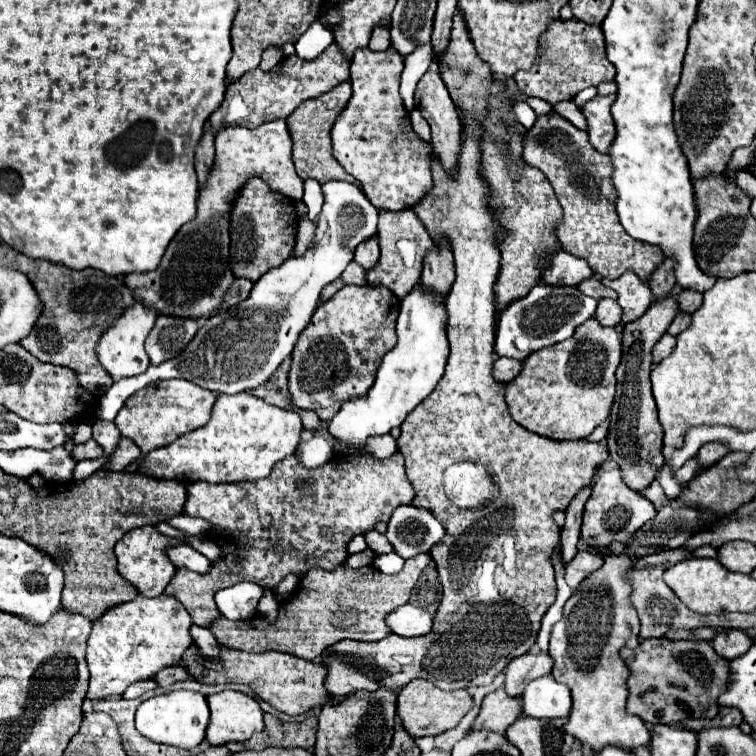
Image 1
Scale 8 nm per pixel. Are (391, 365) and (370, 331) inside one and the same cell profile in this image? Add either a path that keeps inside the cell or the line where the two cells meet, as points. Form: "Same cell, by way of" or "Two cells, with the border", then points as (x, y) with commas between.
Two cells, with the border (332, 418), (348, 400), (364, 397), (368, 390), (372, 388), (382, 358), (385, 357), (386, 352), (389, 352), (396, 345), (396, 324), (401, 301)

